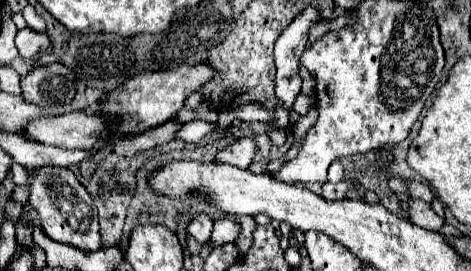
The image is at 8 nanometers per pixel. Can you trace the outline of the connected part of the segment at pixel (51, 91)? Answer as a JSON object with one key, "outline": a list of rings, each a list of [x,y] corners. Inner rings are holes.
{"outline":[[[64,64],[38,66],[20,80],[24,100],[36,106],[70,104],[74,90],[74,74]]]}

